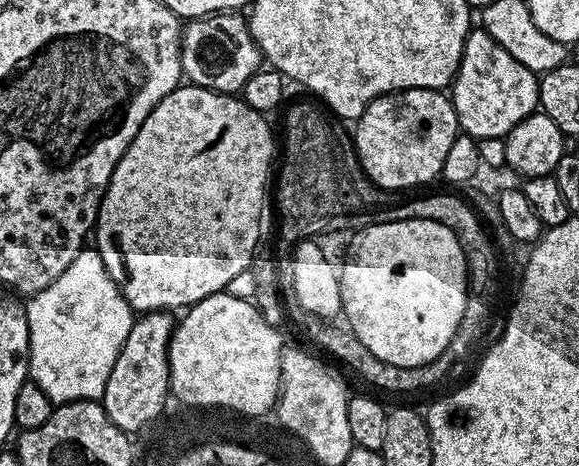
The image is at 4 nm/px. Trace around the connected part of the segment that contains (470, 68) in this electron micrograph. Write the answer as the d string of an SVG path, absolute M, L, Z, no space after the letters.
M471 28L462 48L461 65L450 87L459 128L478 141L505 138L516 123L539 108L538 83L537 74L496 44L486 29Z

